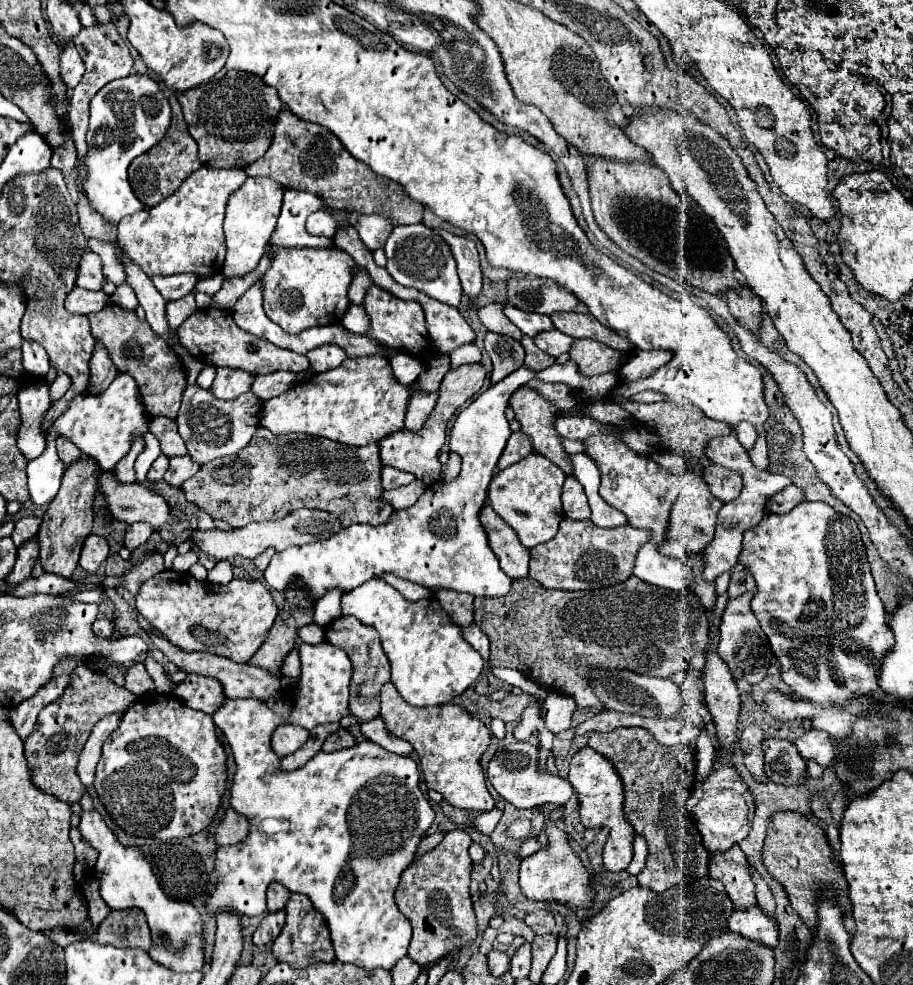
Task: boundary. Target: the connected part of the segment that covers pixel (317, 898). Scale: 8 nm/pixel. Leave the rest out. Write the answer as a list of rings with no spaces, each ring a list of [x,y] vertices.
[[[331,643],[303,645],[303,665],[325,665],[325,675],[303,675],[303,685],[297,685],[297,689],[291,691],[293,709],[287,719],[257,699],[227,699],[213,713],[213,721],[227,737],[237,763],[231,785],[231,807],[249,819],[249,835],[237,845],[217,847],[217,883],[205,909],[209,915],[229,909],[239,915],[259,917],[267,910],[269,883],[277,881],[291,893],[305,893],[311,897],[313,907],[323,913],[329,925],[335,957],[341,963],[353,963],[363,969],[391,969],[407,955],[411,941],[411,925],[407,917],[399,913],[393,893],[401,873],[411,863],[421,837],[425,837],[431,827],[435,813],[419,789],[417,763],[411,757],[397,757],[373,741],[361,741],[351,749],[333,753],[317,753],[303,767],[281,771],[279,759],[269,747],[269,733],[273,733],[277,725],[299,721],[301,727],[315,727],[339,722],[349,715],[349,681],[353,675],[349,655]]]

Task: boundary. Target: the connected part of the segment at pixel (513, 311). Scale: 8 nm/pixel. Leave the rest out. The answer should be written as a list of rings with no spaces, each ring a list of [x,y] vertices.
[[[505,305],[505,307],[503,307],[503,313],[505,313],[505,317],[507,317],[515,327],[519,327],[521,333],[527,335],[527,337],[535,337],[535,335],[541,333],[541,331],[551,331],[551,329],[555,329],[553,323],[551,323],[551,319],[549,319],[547,315],[527,313],[527,311],[521,311],[521,309],[513,307],[513,305]]]

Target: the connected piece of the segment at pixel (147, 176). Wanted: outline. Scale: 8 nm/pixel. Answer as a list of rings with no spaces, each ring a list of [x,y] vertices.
[[[169,97],[169,103],[171,103],[171,109],[173,109],[173,119],[171,119],[169,133],[161,139],[161,145],[157,145],[157,149],[149,149],[149,153],[137,157],[129,165],[131,189],[133,189],[133,193],[137,193],[137,197],[141,197],[141,201],[147,207],[153,207],[159,201],[173,195],[193,171],[203,167],[203,163],[197,159],[197,143],[187,131],[187,123],[183,119],[179,101],[175,97]]]

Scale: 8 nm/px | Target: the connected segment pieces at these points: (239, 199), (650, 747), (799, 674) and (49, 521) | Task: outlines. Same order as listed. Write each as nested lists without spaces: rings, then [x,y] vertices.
[[[247,177],[247,181],[235,193],[231,193],[227,201],[225,223],[223,223],[223,231],[227,239],[227,257],[223,265],[225,277],[245,275],[257,267],[257,263],[265,253],[265,245],[275,229],[283,203],[283,191],[285,187],[269,177]]]
[[[641,727],[635,729],[635,739],[623,737],[621,745],[617,745],[617,737],[621,737],[619,729],[611,733],[591,733],[589,747],[613,763],[623,781],[625,817],[635,833],[647,839],[649,855],[645,869],[637,875],[639,885],[651,887],[655,893],[663,893],[673,885],[707,875],[709,853],[703,847],[701,833],[693,827],[685,805],[695,785],[695,757],[689,753],[687,745],[657,745],[649,731]]]
[[[823,501],[801,503],[785,515],[769,513],[757,527],[743,533],[739,563],[745,565],[757,581],[757,595],[751,607],[781,663],[781,677],[793,693],[823,705],[845,707],[857,693],[869,695],[869,691],[879,687],[877,661],[881,661],[881,653],[893,645],[893,633],[889,633],[885,607],[877,597],[855,519],[837,513]]]
[[[81,457],[77,465],[71,465],[61,481],[61,489],[57,497],[51,501],[49,509],[43,515],[43,523],[39,529],[39,543],[41,543],[41,555],[39,561],[43,563],[43,571],[61,575],[65,579],[71,579],[77,563],[79,553],[83,547],[83,541],[91,533],[93,525],[93,497],[97,493],[97,469],[99,465],[91,461],[89,457]]]

